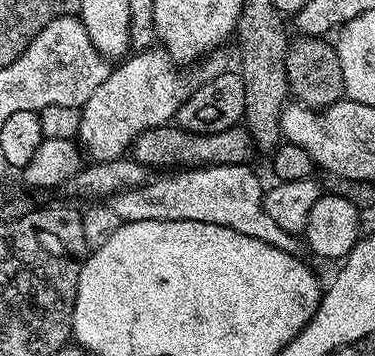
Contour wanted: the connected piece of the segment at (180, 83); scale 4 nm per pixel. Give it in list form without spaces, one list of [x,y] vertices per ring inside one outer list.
[[[160,46],[138,51],[122,59],[118,63],[122,64],[110,71],[103,86],[99,86],[99,90],[95,90],[95,94],[91,94],[91,98],[87,98],[87,102],[80,107],[81,121],[77,136],[88,159],[93,162],[120,160],[130,151],[137,135],[143,130],[170,123],[196,85],[226,71],[224,58],[217,55],[221,54],[210,54],[200,61],[201,76],[197,72],[180,72],[177,69],[180,67]]]

